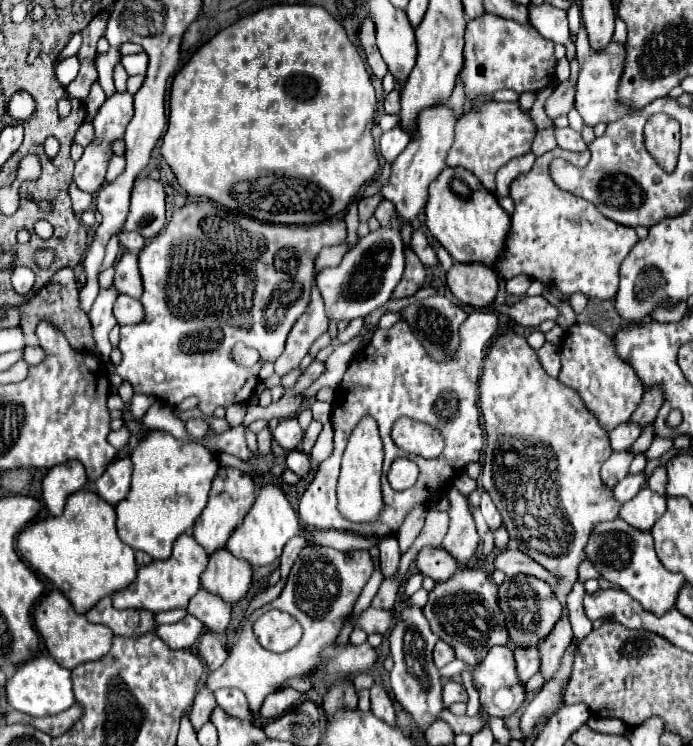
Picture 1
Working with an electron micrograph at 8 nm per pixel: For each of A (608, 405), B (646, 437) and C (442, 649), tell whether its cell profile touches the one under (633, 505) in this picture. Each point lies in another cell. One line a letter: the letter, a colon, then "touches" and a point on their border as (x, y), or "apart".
A: apart
B: apart
C: apart

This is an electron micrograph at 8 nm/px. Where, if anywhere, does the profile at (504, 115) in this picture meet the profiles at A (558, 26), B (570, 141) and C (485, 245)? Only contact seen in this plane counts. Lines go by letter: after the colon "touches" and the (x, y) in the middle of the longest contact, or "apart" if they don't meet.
A: apart
B: apart
C: touches (473, 174)

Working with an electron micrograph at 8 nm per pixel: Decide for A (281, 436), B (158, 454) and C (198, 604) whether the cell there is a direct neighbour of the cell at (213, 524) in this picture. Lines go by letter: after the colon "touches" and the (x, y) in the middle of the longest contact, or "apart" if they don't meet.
A: apart
B: touches (208, 497)
C: apart

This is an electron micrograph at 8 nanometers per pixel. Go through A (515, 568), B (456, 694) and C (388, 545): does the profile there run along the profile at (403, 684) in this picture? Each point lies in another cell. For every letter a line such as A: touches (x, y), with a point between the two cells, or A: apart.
A: apart
B: touches (442, 697)
C: apart

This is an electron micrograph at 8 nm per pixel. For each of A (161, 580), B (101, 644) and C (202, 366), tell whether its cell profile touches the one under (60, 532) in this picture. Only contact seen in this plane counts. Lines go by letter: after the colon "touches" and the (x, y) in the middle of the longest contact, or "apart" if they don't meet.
A: touches (126, 585)
B: touches (68, 601)
C: apart

